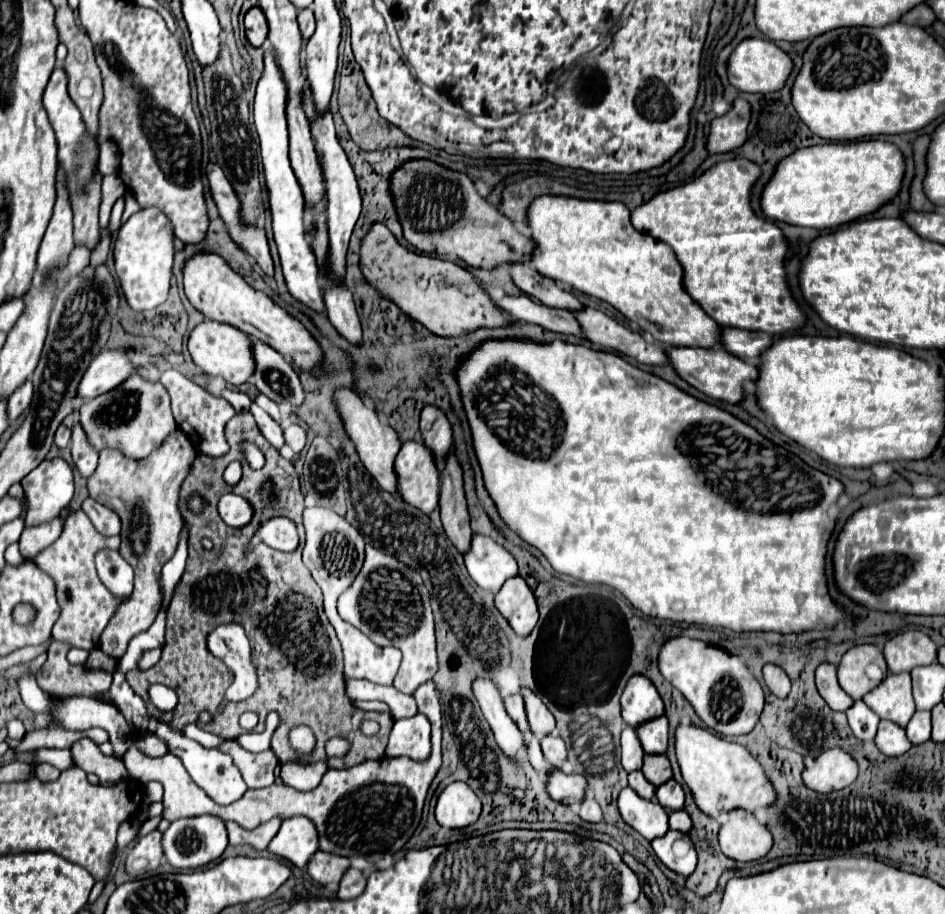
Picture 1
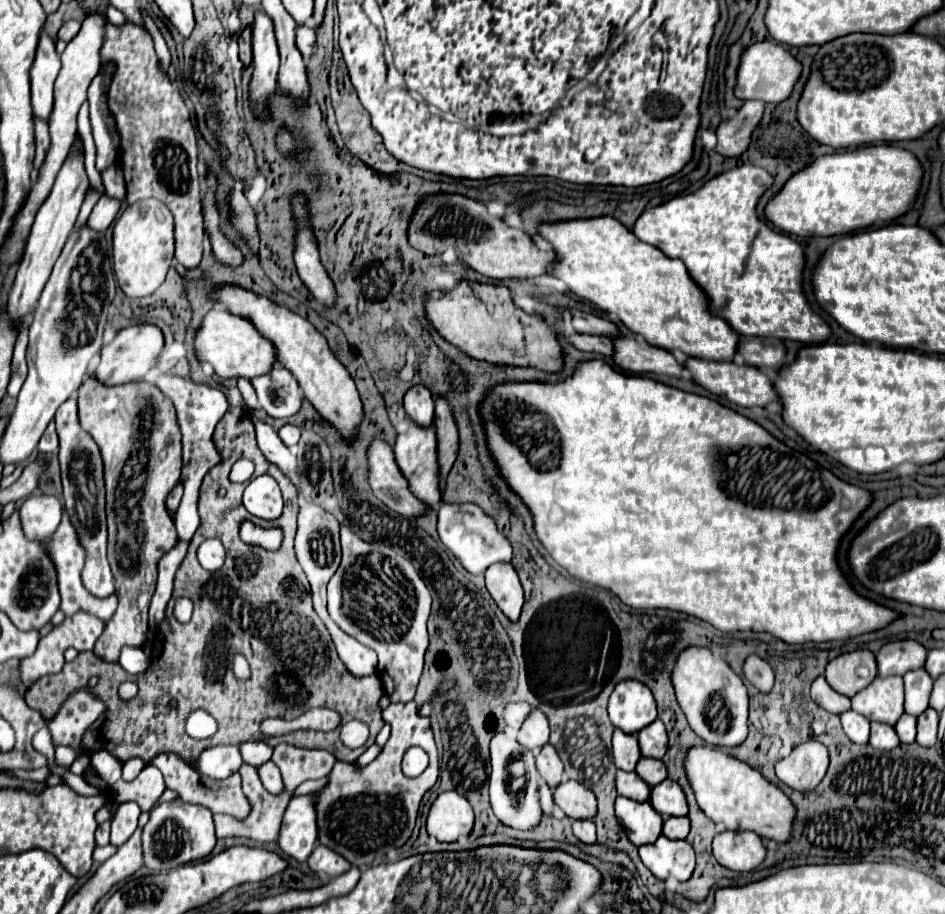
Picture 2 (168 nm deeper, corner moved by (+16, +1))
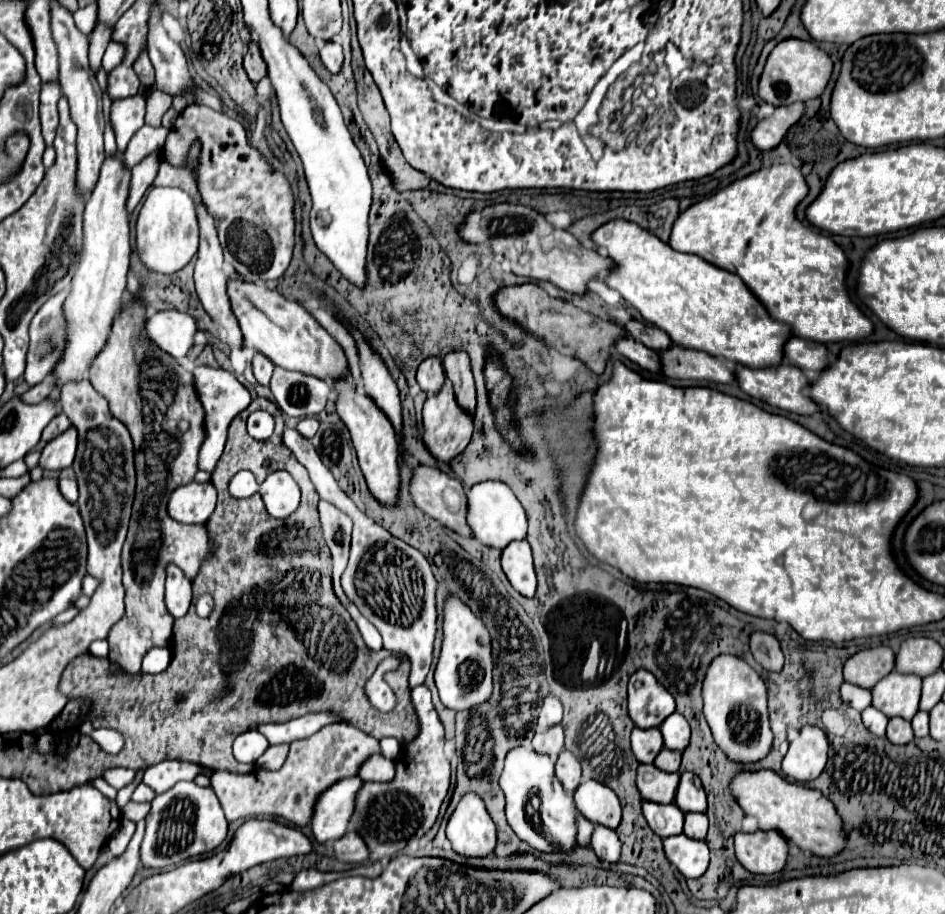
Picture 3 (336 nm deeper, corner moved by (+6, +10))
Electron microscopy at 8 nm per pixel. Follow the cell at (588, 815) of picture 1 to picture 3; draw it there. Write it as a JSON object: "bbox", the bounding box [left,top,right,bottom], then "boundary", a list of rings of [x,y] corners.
{"bbox":[592,825,620,863],"boundary":[[[594,825],[592,831],[592,849],[598,855],[598,859],[614,863],[620,859],[620,841],[614,829],[604,825]]]}

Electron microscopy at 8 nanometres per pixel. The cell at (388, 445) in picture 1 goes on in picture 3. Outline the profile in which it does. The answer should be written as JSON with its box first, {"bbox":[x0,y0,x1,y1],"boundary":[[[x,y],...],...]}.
{"bbox":[408,465,470,537],"boundary":[[[418,465],[416,469],[412,469],[412,479],[408,487],[418,509],[422,509],[432,519],[440,521],[444,527],[454,529],[456,533],[464,537],[470,537],[470,529],[466,529],[466,517],[464,517],[466,515],[466,491],[458,479],[450,477],[448,473],[442,473],[436,467]]]}

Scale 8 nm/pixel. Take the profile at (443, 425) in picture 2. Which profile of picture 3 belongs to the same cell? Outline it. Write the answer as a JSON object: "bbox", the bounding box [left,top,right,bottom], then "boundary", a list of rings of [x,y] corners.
{"bbox":[442,351,476,415],"boundary":[[[462,351],[448,353],[446,359],[442,361],[442,367],[444,367],[446,379],[452,383],[458,405],[464,409],[464,413],[474,415],[476,389],[474,389],[474,379],[470,371],[470,359]]]}

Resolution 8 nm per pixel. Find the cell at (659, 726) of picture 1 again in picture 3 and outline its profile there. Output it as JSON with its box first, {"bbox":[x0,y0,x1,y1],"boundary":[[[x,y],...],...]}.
{"bbox":[658,713,690,751],"boundary":[[[672,713],[670,717],[666,717],[658,729],[662,733],[666,749],[674,749],[674,751],[686,749],[690,741],[690,725],[680,713]]]}

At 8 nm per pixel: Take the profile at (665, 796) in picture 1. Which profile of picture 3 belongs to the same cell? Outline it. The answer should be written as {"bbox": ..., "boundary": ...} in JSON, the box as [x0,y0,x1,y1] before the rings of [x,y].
{"bbox":[674,771,706,813],"boundary":[[[686,771],[680,773],[680,783],[676,789],[676,797],[674,803],[684,811],[698,811],[704,813],[706,811],[706,793],[702,789],[702,783],[698,779],[698,775]]]}

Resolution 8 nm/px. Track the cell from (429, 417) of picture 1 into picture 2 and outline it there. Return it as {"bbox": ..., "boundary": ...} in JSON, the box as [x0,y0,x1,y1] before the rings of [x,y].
{"bbox":[404,384,434,426],"boundary":[[[416,384],[404,394],[404,408],[416,424],[420,424],[420,426],[430,426],[432,424],[434,398],[432,398],[432,392],[426,386]]]}

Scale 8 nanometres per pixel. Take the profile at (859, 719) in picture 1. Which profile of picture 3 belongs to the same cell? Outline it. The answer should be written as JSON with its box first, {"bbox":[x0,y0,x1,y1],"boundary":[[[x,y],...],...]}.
{"bbox":[862,707,888,737],"boundary":[[[874,707],[864,709],[864,711],[862,711],[862,721],[864,721],[866,729],[872,731],[874,735],[878,735],[878,737],[882,737],[882,735],[886,733],[886,723],[888,723],[888,719],[886,719],[886,715],[880,713],[878,709],[874,709]]]}

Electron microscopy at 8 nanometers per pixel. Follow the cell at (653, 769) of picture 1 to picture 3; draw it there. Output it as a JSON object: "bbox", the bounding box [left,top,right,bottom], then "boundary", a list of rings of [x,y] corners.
{"bbox":[654,747,682,773],"boundary":[[[662,747],[662,751],[658,753],[658,757],[654,759],[654,765],[662,771],[668,771],[668,773],[676,773],[678,767],[680,767],[680,759],[682,755],[678,751],[670,751],[666,747]]]}

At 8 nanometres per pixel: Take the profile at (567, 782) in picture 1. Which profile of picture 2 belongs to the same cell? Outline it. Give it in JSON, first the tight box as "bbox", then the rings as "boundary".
{"bbox":[554,780,596,820],"boundary":[[[576,780],[562,782],[554,792],[554,802],[572,820],[592,820],[596,816],[596,796]]]}

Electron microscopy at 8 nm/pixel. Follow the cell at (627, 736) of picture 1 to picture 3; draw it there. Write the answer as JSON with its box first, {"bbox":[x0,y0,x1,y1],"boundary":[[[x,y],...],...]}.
{"bbox":[630,729,662,763],"boundary":[[[632,729],[630,735],[630,743],[632,743],[632,753],[640,763],[652,763],[656,759],[656,755],[662,749],[662,735],[660,731],[654,729]]]}

